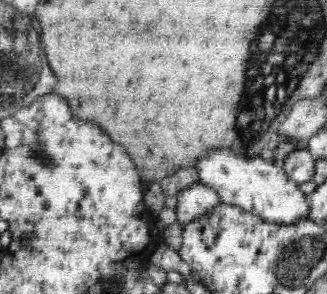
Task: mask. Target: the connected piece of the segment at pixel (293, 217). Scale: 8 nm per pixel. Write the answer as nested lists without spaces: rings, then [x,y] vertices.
[[[220,149],[196,165],[200,171],[201,184],[214,189],[224,204],[238,207],[242,212],[252,213],[263,221],[278,225],[298,225],[311,217],[309,197],[297,182],[288,178],[279,163],[263,158],[244,159],[229,149]]]

